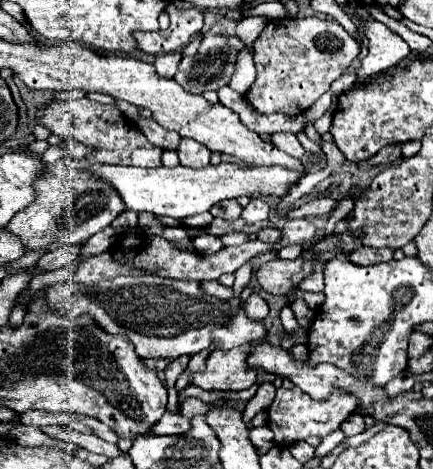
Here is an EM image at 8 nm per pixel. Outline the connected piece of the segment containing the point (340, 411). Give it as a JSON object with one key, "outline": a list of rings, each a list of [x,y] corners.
{"outline":[[[277,388],[277,396],[267,408],[267,416],[269,416],[269,428],[275,434],[275,442],[279,446],[291,446],[293,442],[303,440],[307,436],[325,438],[327,434],[337,430],[341,422],[355,412],[355,408],[357,408],[357,400],[353,396],[345,396],[343,392],[335,392],[325,402],[315,402],[299,388],[289,388],[289,390]]]}

